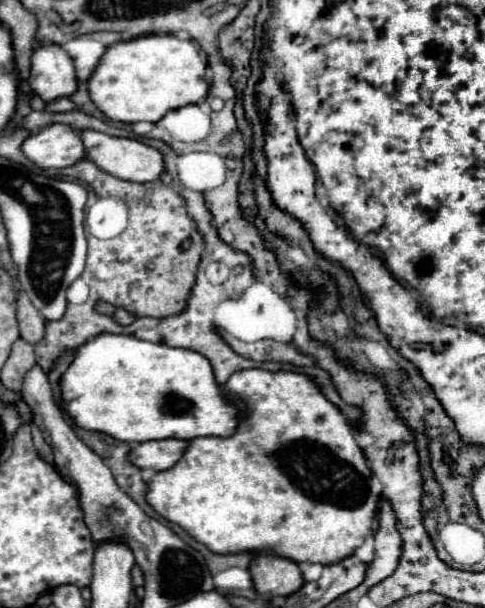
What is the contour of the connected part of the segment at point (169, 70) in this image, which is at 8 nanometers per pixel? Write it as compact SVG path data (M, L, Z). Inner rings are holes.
M172 34L138 36L128 42L116 42L114 46L106 48L98 66L88 78L88 94L90 100L96 104L96 108L114 122L126 122L126 124L142 120L158 122L166 112L186 104L198 104L208 96L208 84L204 80L204 74L206 74L206 62L200 58L198 46L194 46L190 40L180 40Z

